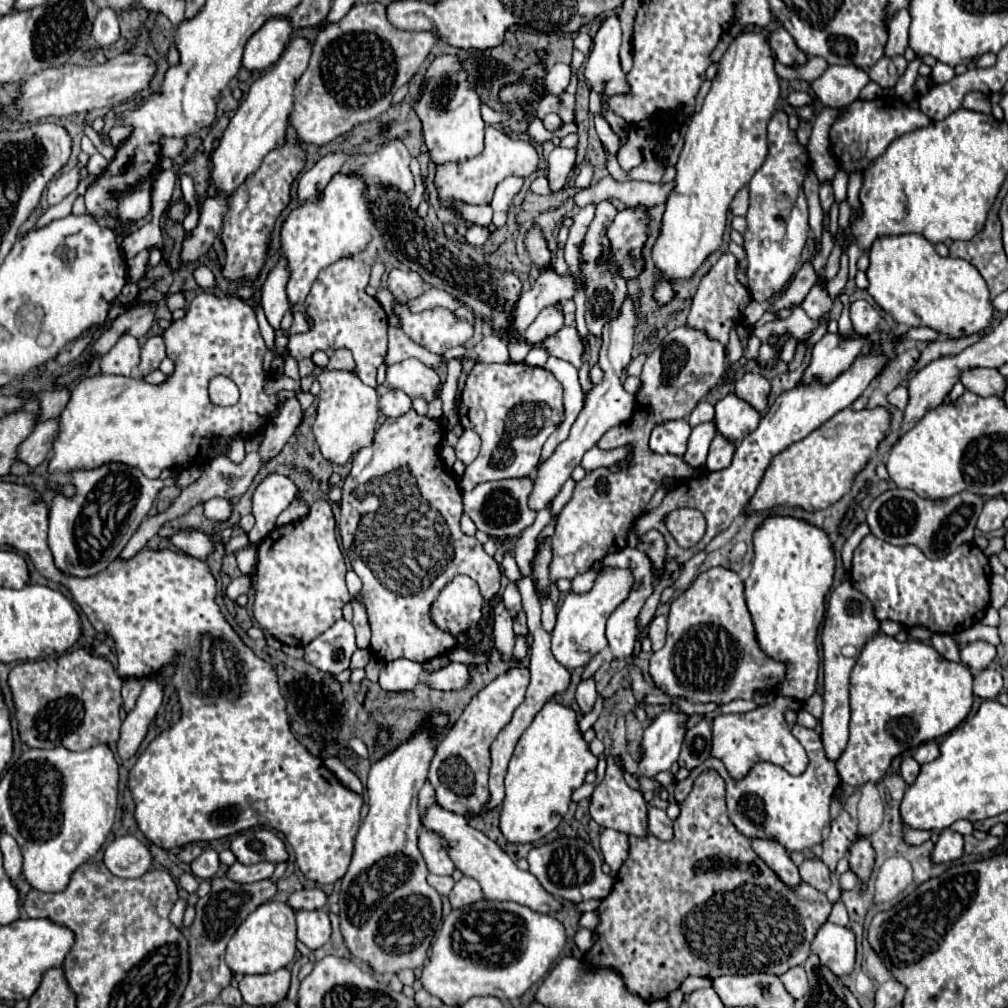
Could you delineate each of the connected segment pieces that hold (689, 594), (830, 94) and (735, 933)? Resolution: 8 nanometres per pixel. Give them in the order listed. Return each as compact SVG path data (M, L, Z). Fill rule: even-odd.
M712 567L672 601L666 645L652 653L648 673L670 697L724 705L734 699L752 699L756 691L778 691L786 669L784 661L764 655L758 645L740 575L726 567Z
M830 65L820 79L812 83L812 89L822 105L844 107L858 99L862 87L870 81L868 73L860 67Z
M710 769L698 775L690 795L680 803L680 817L676 819L674 837L670 841L660 841L654 835L646 839L630 837L630 857L620 867L610 895L600 901L596 911L600 915L600 923L594 929L596 941L592 949L584 953L582 963L616 971L626 991L652 1003L666 999L688 975L708 979L750 973L782 975L790 967L802 965L832 905L824 893L808 883L796 889L786 887L752 851L750 839L738 833L728 819L722 777Z

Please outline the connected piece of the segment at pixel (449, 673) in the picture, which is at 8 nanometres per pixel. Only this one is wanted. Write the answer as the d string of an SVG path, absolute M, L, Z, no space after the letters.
M450 663L448 667L428 675L428 685L432 689L442 689L442 691L464 689L468 683L470 683L470 673L468 667L462 663Z

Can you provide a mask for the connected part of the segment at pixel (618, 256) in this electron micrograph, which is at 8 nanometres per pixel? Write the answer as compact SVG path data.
M634 207L620 211L606 233L612 245L612 257L624 279L638 277L644 267L642 247L646 241L646 227L646 209Z

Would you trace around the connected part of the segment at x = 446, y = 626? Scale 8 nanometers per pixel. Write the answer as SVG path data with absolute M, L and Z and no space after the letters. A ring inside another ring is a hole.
M456 575L456 579L452 579L442 591L440 595L434 599L432 607L430 607L430 615L432 615L432 623L436 623L436 627L440 627L442 631L448 631L452 635L456 635L456 641L460 647L468 647L472 651L482 651L486 655L490 655L492 649L492 625L494 625L494 613L490 611L486 617L486 625L482 627L482 639L480 643L468 643L468 631L472 627L478 627L484 621L484 607L488 607L486 599L480 595L478 583L472 581L468 575Z

